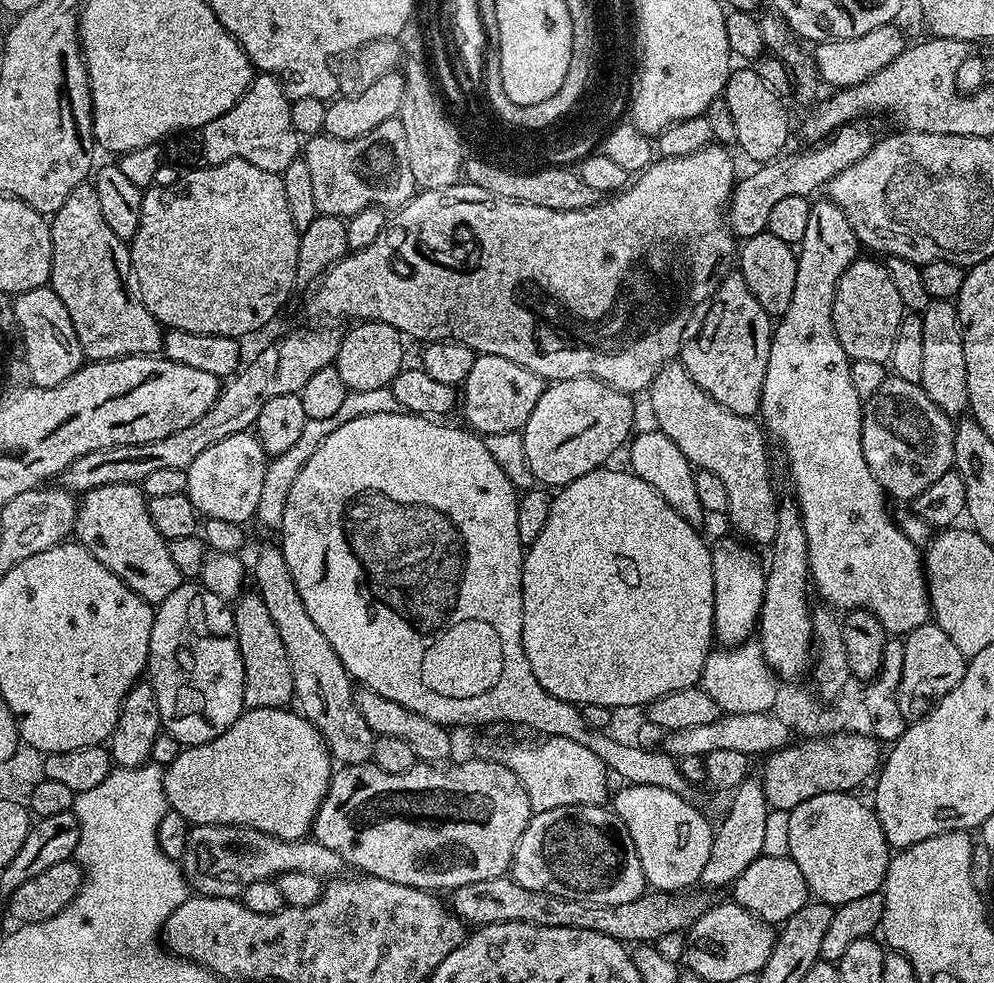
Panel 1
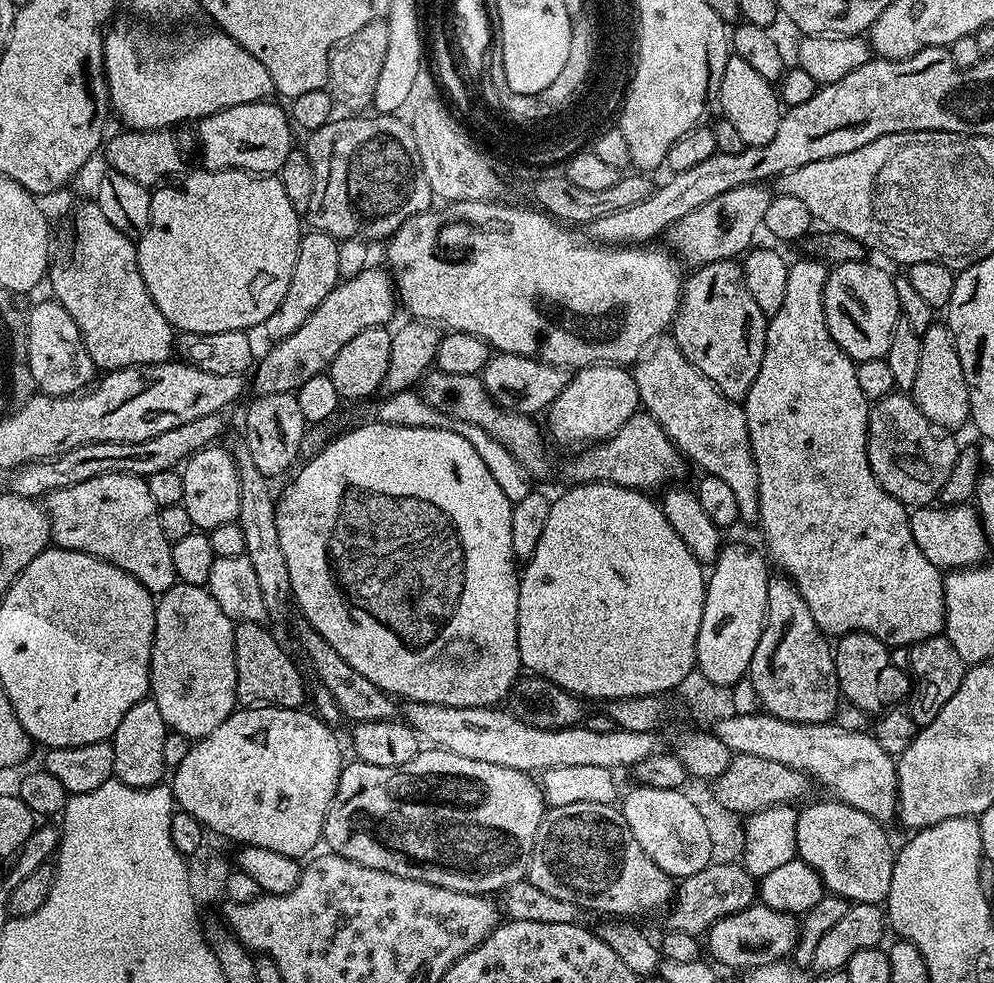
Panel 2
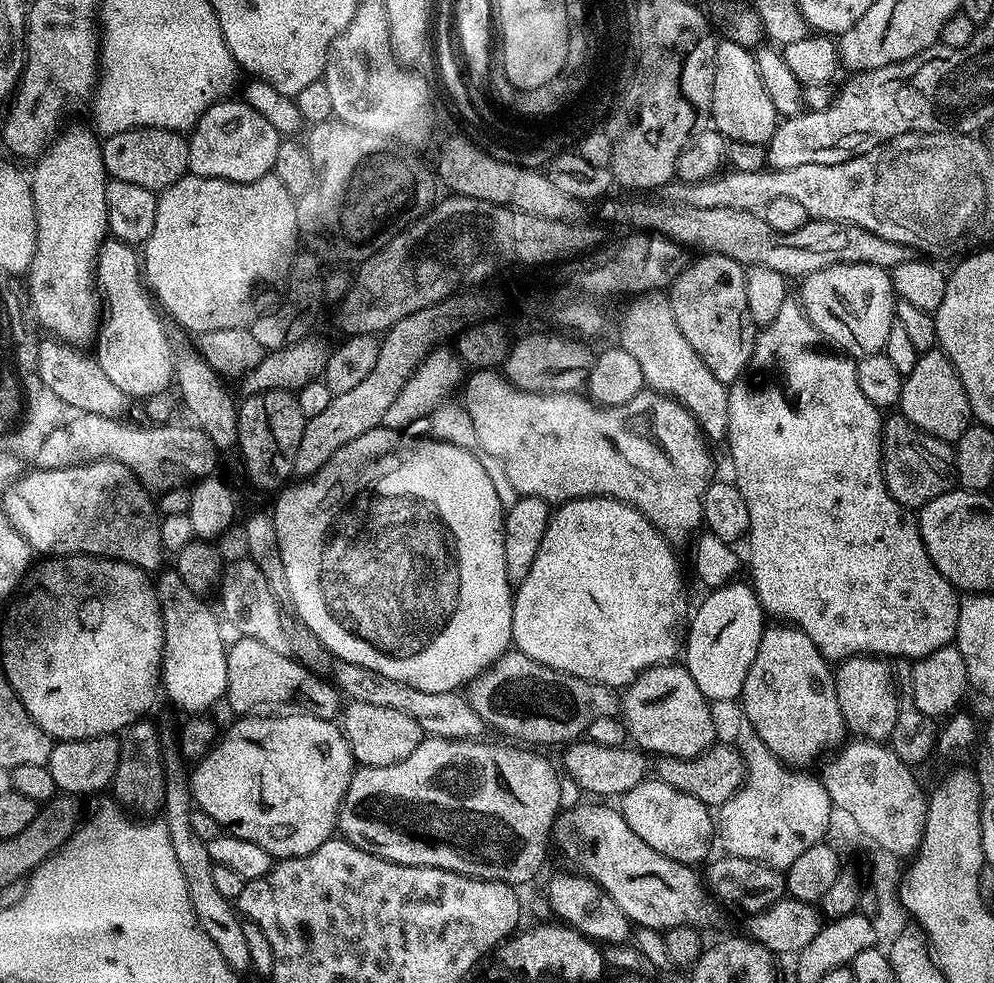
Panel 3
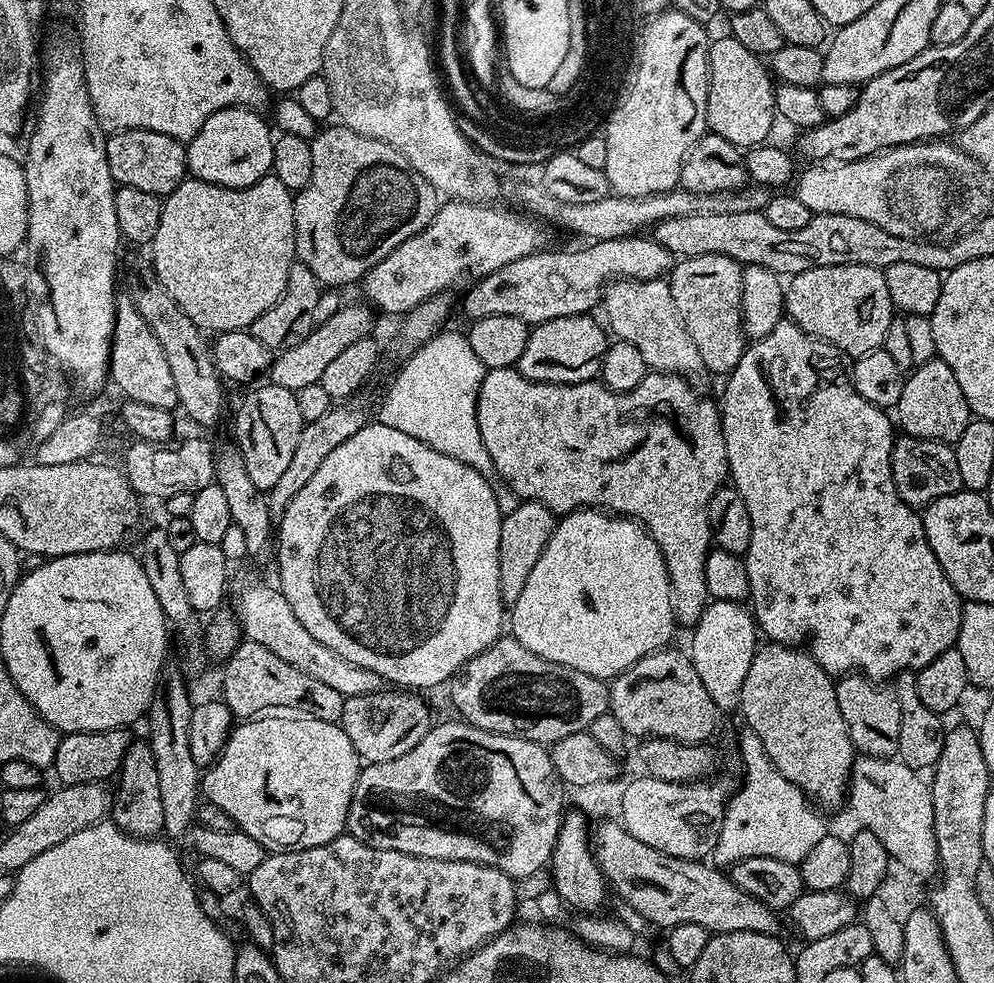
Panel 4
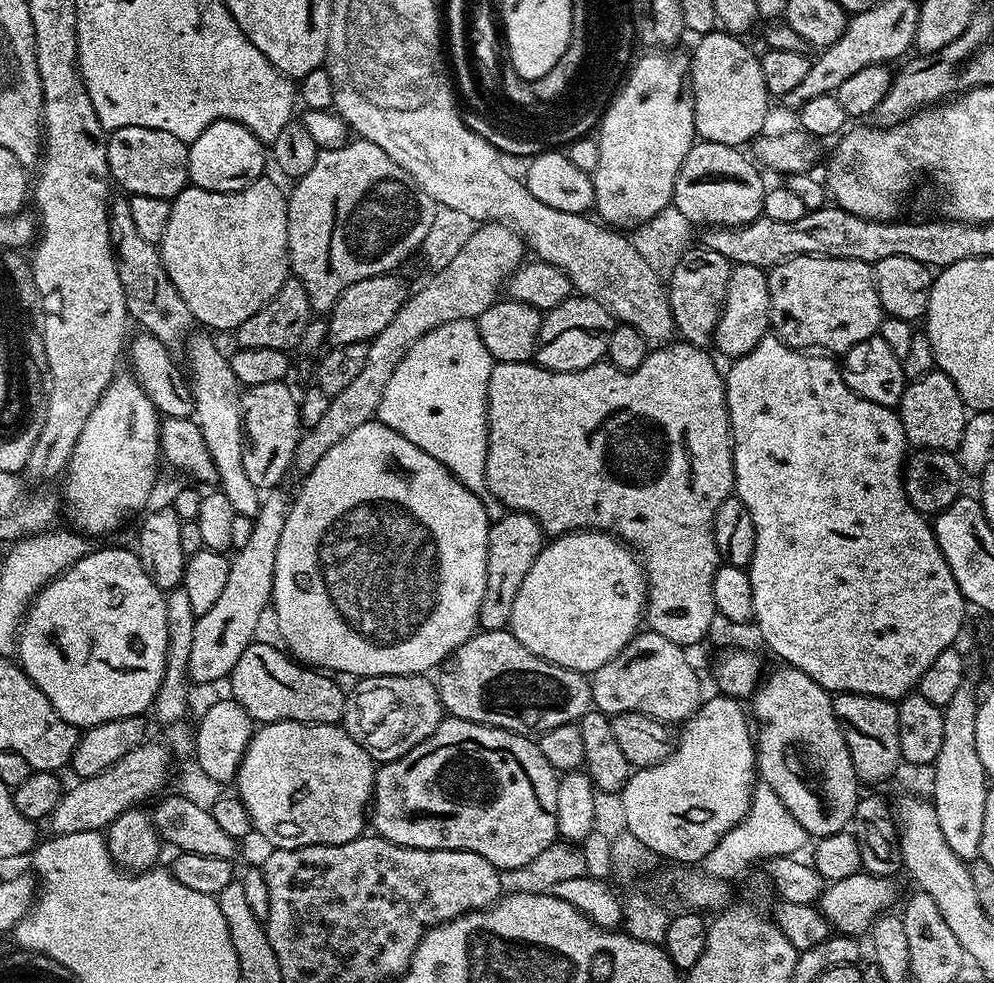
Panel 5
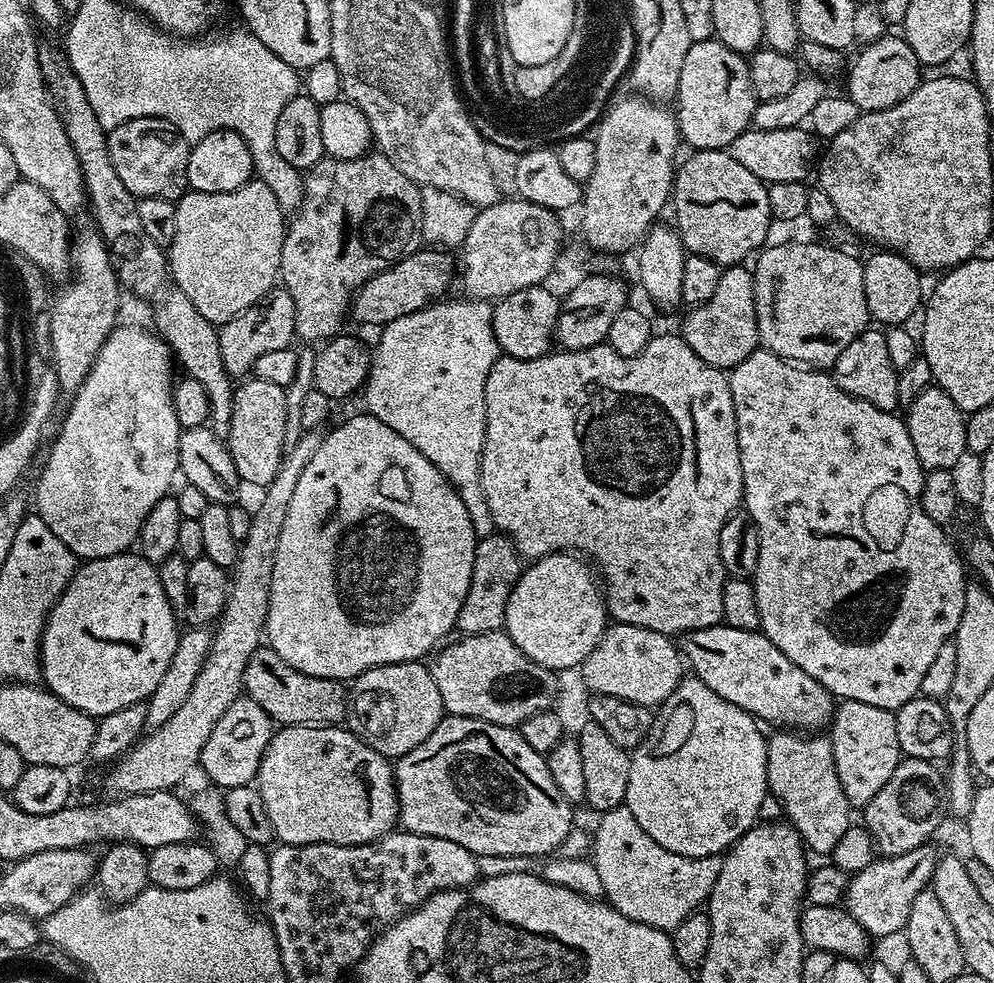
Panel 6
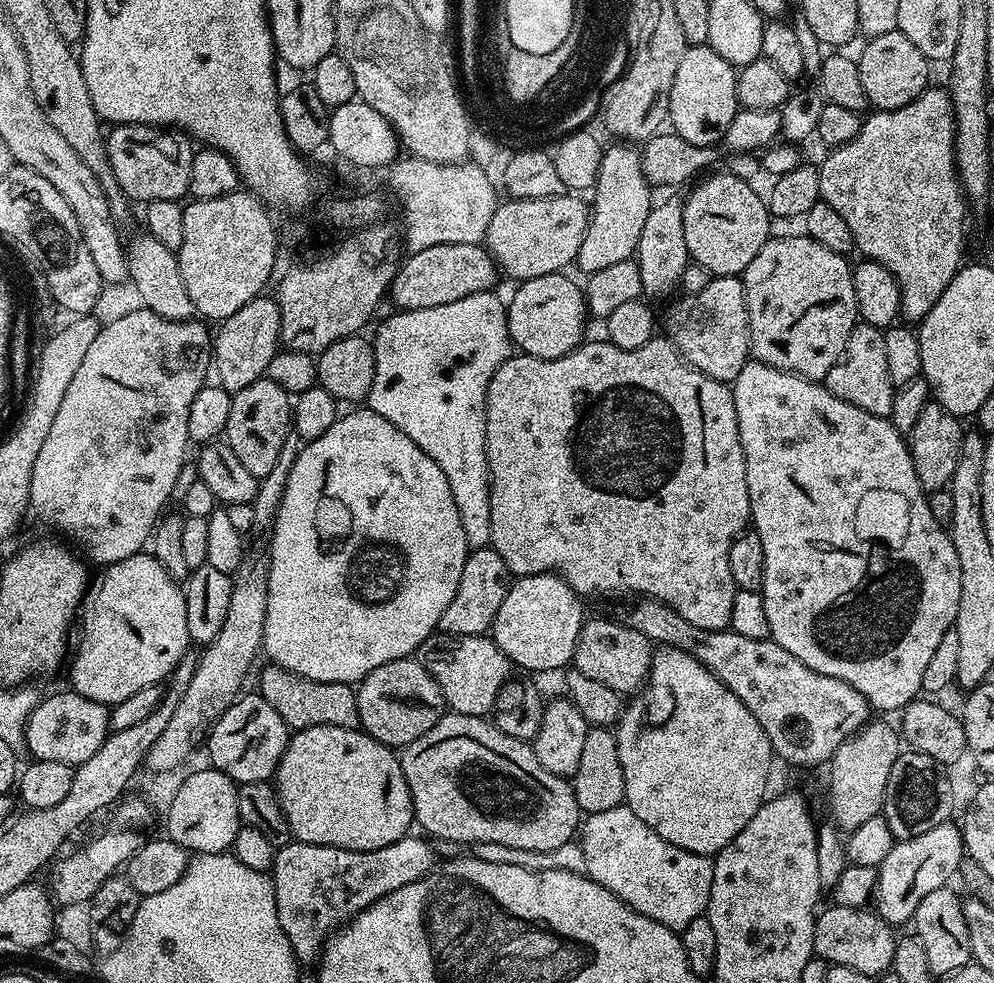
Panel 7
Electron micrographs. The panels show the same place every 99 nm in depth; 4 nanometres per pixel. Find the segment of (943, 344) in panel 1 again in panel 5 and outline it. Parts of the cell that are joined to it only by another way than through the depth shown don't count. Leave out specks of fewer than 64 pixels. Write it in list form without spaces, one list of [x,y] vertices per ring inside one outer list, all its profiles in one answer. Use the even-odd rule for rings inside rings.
[[[933,370],[905,387],[898,405],[898,415],[909,445],[916,444],[912,446],[917,449],[955,453],[962,442],[962,430],[966,430],[970,412],[965,408],[954,382],[950,382],[944,372]]]

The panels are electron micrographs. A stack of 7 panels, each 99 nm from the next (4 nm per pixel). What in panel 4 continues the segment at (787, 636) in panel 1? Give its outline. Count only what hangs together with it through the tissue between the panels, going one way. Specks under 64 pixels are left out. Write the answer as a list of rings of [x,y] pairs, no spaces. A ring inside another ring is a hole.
[[[761,643],[742,682],[738,712],[744,715],[743,723],[762,738],[778,774],[801,788],[813,805],[824,809],[845,803],[854,763],[852,739],[838,710],[833,677],[809,652],[791,644]]]

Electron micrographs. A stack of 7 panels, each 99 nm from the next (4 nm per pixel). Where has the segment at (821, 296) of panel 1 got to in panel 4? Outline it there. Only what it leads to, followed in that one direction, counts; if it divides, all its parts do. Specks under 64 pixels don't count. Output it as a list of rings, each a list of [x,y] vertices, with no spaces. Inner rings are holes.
[[[785,318],[778,322],[778,326],[774,326],[774,330],[770,330],[770,334],[766,334],[766,338],[761,340],[751,341],[745,347],[742,358],[738,362],[738,366],[727,373],[726,380],[728,385],[724,388],[724,404],[719,405],[720,409],[720,428],[724,431],[724,441],[726,442],[726,454],[728,455],[728,471],[730,473],[730,484],[738,490],[738,494],[742,494],[742,502],[746,502],[746,510],[750,510],[750,522],[752,523],[752,533],[750,534],[750,546],[746,553],[744,565],[748,571],[750,578],[750,608],[754,613],[755,623],[758,625],[759,631],[764,632],[769,641],[777,644],[791,644],[793,646],[806,646],[806,651],[816,659],[818,666],[822,666],[822,670],[826,670],[828,675],[833,678],[847,676],[853,670],[859,675],[866,676],[870,680],[884,682],[884,679],[895,678],[899,672],[911,672],[925,668],[930,662],[934,662],[934,658],[938,658],[938,654],[942,654],[948,648],[953,647],[956,639],[960,636],[960,623],[962,622],[962,597],[956,593],[954,586],[950,582],[950,578],[946,578],[946,574],[942,570],[942,566],[938,566],[938,558],[934,558],[934,550],[930,550],[928,539],[926,538],[926,530],[924,529],[924,521],[921,513],[917,509],[911,508],[904,499],[898,494],[898,490],[894,486],[894,478],[892,477],[892,442],[894,439],[894,420],[885,409],[879,408],[876,404],[866,402],[866,398],[862,398],[858,394],[858,390],[854,390],[849,373],[844,372],[840,368],[835,368],[832,364],[827,364],[824,360],[816,360],[817,341],[808,333],[803,332],[797,324],[793,324],[791,320]]]

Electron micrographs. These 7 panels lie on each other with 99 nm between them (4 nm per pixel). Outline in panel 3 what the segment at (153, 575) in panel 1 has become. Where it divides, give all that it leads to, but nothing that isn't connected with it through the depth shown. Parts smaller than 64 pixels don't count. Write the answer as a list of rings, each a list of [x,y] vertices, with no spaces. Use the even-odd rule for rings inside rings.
[[[91,459],[89,462],[82,462],[71,467],[62,467],[60,469],[48,469],[45,471],[33,470],[25,473],[12,484],[12,487],[3,493],[4,504],[2,510],[7,513],[12,525],[20,531],[22,536],[26,538],[31,546],[33,553],[43,555],[48,558],[59,558],[62,556],[95,556],[106,560],[117,560],[118,562],[126,562],[132,564],[135,568],[140,568],[143,572],[149,574],[155,573],[161,567],[160,563],[166,559],[166,553],[162,546],[162,534],[160,533],[160,513],[158,511],[157,501],[154,499],[153,493],[145,488],[134,473],[123,465],[122,462],[110,459]]]

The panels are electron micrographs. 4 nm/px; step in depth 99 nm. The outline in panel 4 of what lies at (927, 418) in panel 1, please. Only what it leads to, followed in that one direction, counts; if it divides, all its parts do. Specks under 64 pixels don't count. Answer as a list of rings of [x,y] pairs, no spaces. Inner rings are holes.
[[[903,434],[897,435],[892,442],[892,477],[901,498],[917,510],[923,510],[938,498],[946,498],[946,494],[954,494],[964,488],[953,445]]]

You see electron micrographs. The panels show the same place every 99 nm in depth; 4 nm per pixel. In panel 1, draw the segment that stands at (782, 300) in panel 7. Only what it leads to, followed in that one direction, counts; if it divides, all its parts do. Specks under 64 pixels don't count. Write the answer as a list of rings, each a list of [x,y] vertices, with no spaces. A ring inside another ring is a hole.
[[[856,259],[842,274],[836,287],[832,303],[832,321],[838,342],[842,342],[842,350],[846,350],[849,360],[858,358],[887,362],[894,350],[894,338],[898,334],[898,326],[902,322],[906,309],[902,298],[898,298],[898,289],[890,282],[890,274],[883,263],[876,260]]]

